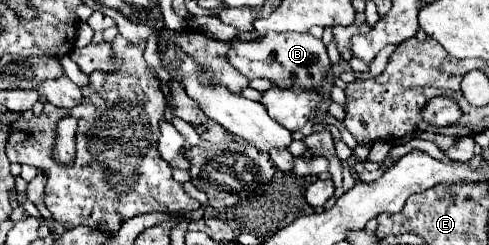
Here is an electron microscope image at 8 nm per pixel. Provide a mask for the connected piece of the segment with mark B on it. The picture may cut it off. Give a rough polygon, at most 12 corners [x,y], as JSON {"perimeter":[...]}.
{"perimeter":[[239,33],[227,61],[247,79],[315,89],[329,73],[309,33]]}

